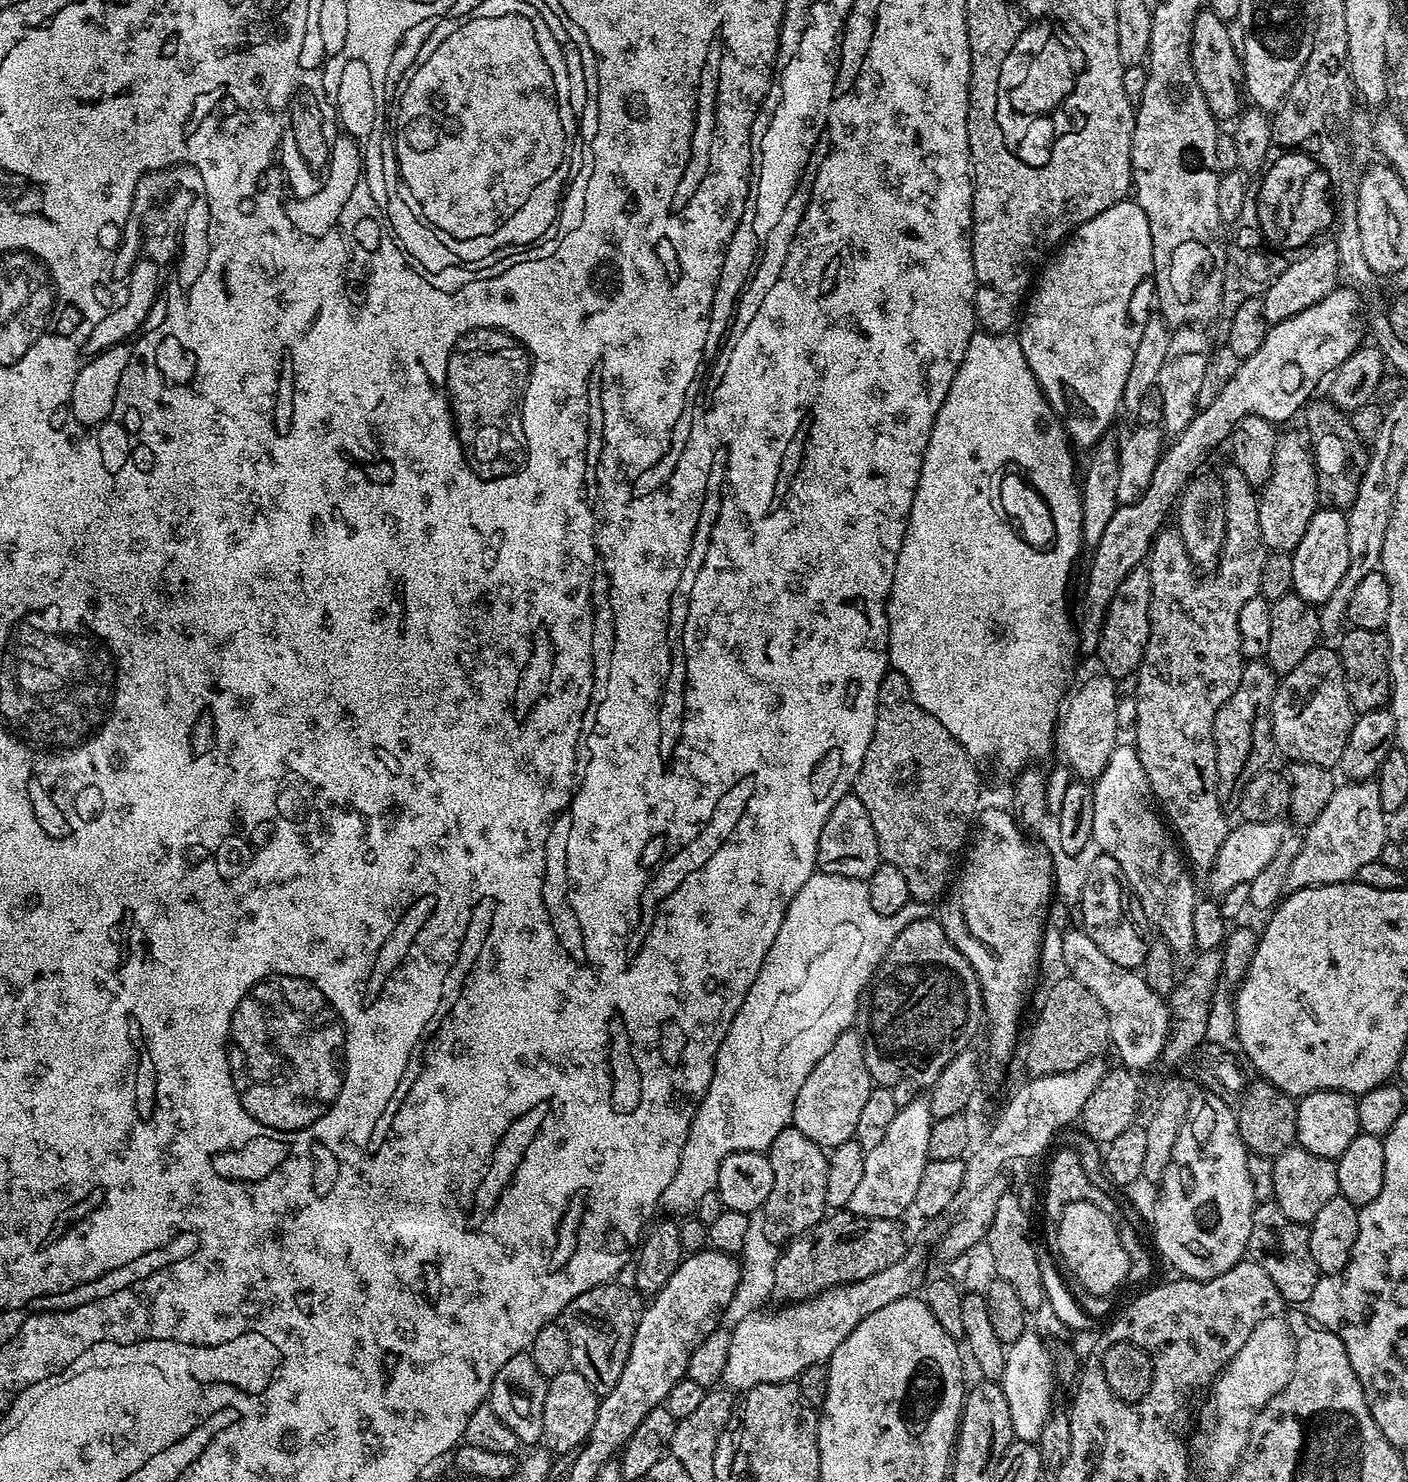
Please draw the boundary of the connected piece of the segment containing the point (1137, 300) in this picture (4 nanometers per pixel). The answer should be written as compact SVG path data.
M1125 198L1078 225L1043 268L1044 273L1039 273L1027 297L1026 311L1018 324L1018 339L1022 354L1069 441L1077 449L1088 450L1106 435L1116 411L1121 411L1127 374L1154 308L1150 222L1139 204Z

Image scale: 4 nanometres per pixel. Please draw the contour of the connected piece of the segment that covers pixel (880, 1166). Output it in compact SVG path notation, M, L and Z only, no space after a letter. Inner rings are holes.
M918 1096L906 1106L897 1108L894 1114L894 1123L890 1125L882 1143L874 1146L874 1150L864 1153L864 1165L862 1166L862 1179L858 1187L854 1189L854 1195L850 1198L847 1211L857 1218L886 1218L899 1221L900 1215L907 1208L911 1209L917 1196L919 1179L922 1178L922 1170L929 1161L928 1146L930 1130L932 1129L932 1111L925 1097Z

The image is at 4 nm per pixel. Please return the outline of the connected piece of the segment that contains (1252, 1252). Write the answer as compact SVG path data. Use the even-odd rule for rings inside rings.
M1274 1202L1257 1203L1253 1208L1246 1256L1262 1266L1262 1270L1266 1270L1270 1282L1274 1282L1278 1294L1288 1306L1307 1305L1308 1299L1314 1294L1314 1286L1322 1275L1314 1266L1314 1257L1310 1255L1307 1227L1286 1218L1286 1214L1282 1214L1282 1210Z

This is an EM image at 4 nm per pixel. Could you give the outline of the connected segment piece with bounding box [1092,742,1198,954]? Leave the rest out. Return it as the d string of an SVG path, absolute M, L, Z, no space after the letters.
M1117 743L1116 749L1110 754L1106 770L1102 770L1102 774L1095 780L1092 793L1092 838L1095 847L1100 847L1097 849L1103 855L1114 858L1118 866L1122 866L1122 874L1126 874L1126 882L1130 882L1132 893L1138 898L1149 925L1155 931L1156 928L1160 931L1159 939L1170 945L1176 954L1191 953L1194 948L1194 906L1198 893L1192 885L1189 865L1173 833L1154 807L1152 787L1148 784L1146 770L1131 743Z

